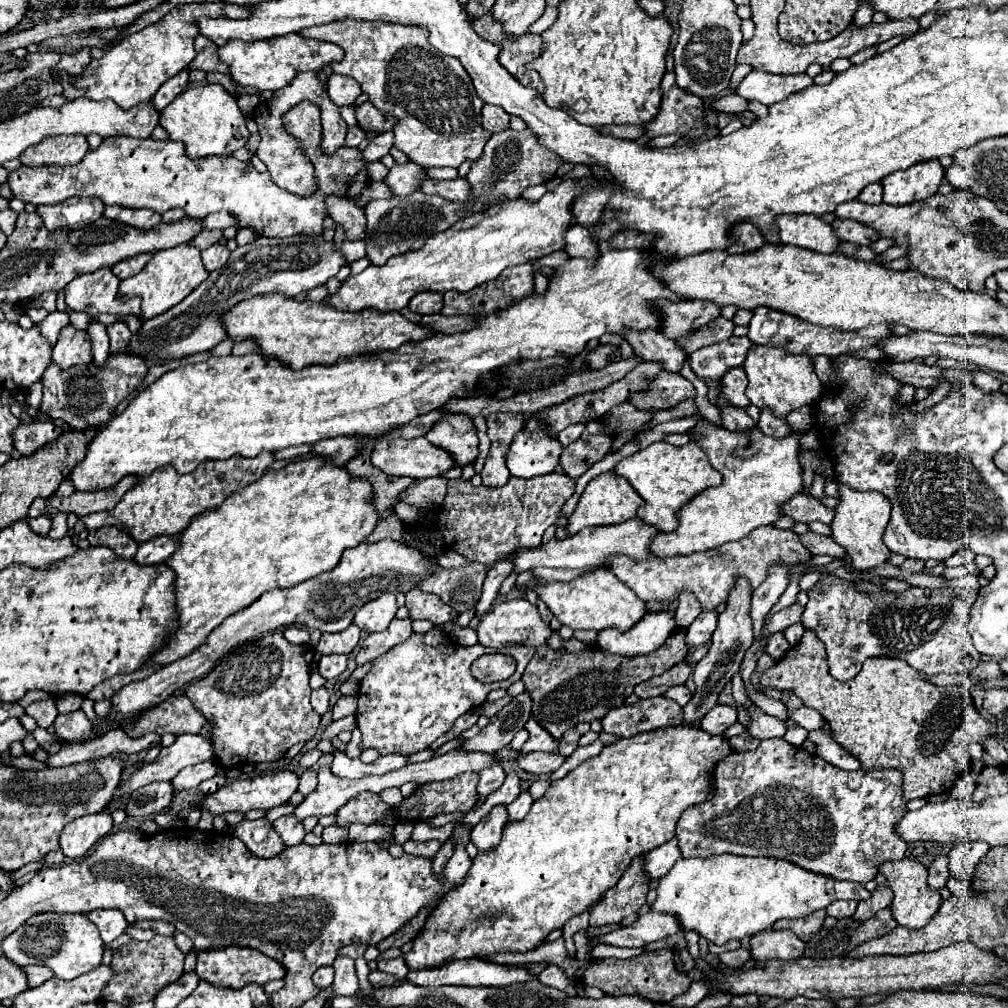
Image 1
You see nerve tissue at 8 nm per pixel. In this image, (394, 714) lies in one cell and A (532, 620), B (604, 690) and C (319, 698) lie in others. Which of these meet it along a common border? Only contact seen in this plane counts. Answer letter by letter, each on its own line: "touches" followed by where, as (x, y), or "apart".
A: touches (507, 645)
B: touches (528, 663)
C: apart

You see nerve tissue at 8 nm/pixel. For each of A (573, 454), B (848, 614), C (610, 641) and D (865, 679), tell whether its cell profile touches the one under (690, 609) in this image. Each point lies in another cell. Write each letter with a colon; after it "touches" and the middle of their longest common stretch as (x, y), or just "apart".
A: apart
B: apart
C: touches (674, 620)
D: apart

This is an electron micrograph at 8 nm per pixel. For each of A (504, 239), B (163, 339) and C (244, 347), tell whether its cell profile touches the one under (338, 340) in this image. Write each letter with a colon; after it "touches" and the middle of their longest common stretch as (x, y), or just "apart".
A: touches (360, 310)
B: touches (248, 300)
C: touches (254, 340)

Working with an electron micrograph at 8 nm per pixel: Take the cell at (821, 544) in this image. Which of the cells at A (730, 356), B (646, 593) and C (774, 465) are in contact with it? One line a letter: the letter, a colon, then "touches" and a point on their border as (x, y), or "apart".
A: apart
B: touches (804, 545)
C: apart

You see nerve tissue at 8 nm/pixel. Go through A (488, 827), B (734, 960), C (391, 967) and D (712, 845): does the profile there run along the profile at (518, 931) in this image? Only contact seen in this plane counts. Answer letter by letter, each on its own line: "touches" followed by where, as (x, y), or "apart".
A: touches (498, 842)
B: apart
C: touches (405, 962)
D: touches (706, 798)

